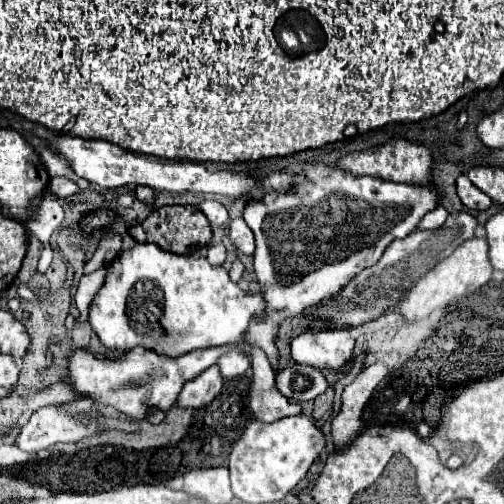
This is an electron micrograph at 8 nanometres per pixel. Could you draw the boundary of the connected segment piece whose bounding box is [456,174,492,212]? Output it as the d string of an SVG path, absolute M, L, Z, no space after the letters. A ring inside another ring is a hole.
M460 174L458 180L456 180L456 188L458 188L458 196L462 200L462 204L468 208L468 210L476 210L476 212L486 212L492 204L492 200L480 192L466 174Z

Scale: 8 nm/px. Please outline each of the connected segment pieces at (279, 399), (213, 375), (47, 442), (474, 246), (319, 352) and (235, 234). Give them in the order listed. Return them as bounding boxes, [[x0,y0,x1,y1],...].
[[246,346,300,424],[178,366,222,408],[14,406,100,452],[394,238,492,320],[290,330,356,372],[228,218,254,254]]

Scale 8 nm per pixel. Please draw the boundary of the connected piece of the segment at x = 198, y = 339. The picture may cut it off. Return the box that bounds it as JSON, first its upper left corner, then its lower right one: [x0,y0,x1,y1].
[88,244,264,356]

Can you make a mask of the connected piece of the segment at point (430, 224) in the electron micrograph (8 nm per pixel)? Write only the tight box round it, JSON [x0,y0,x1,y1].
[418,206,448,230]

